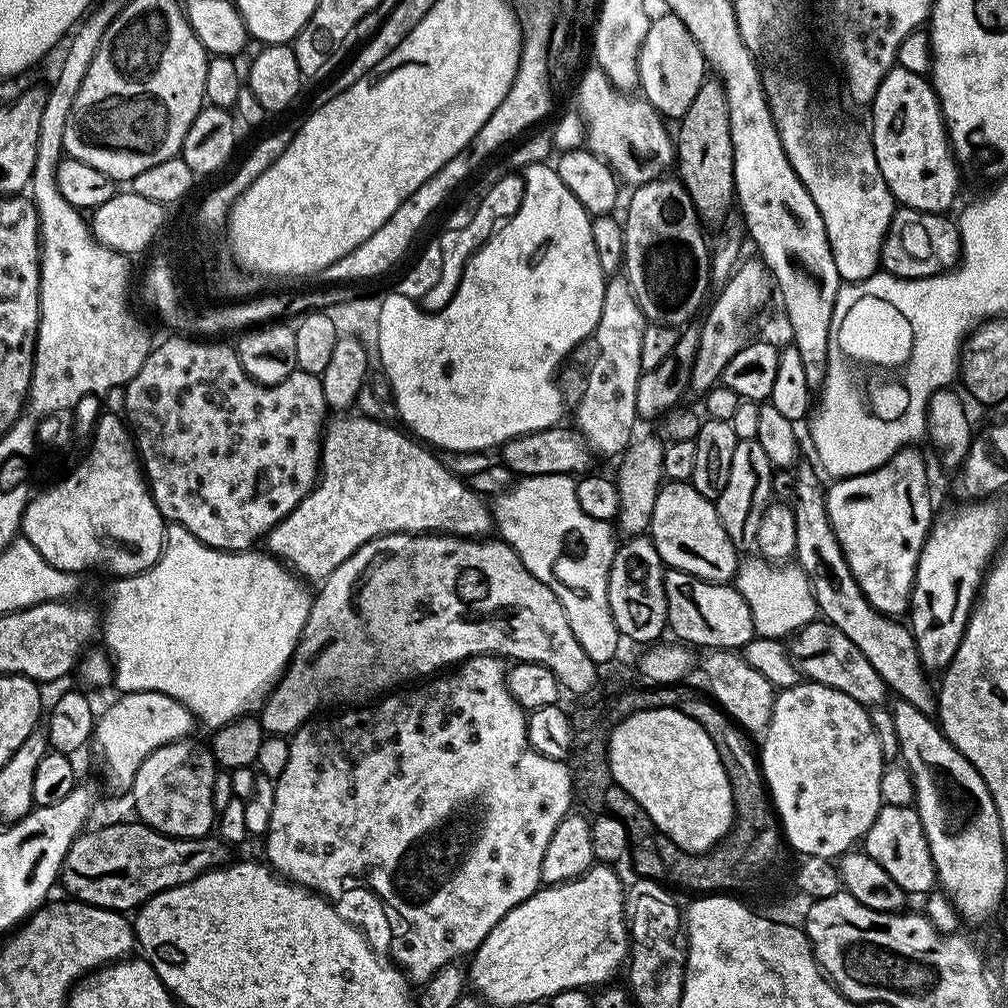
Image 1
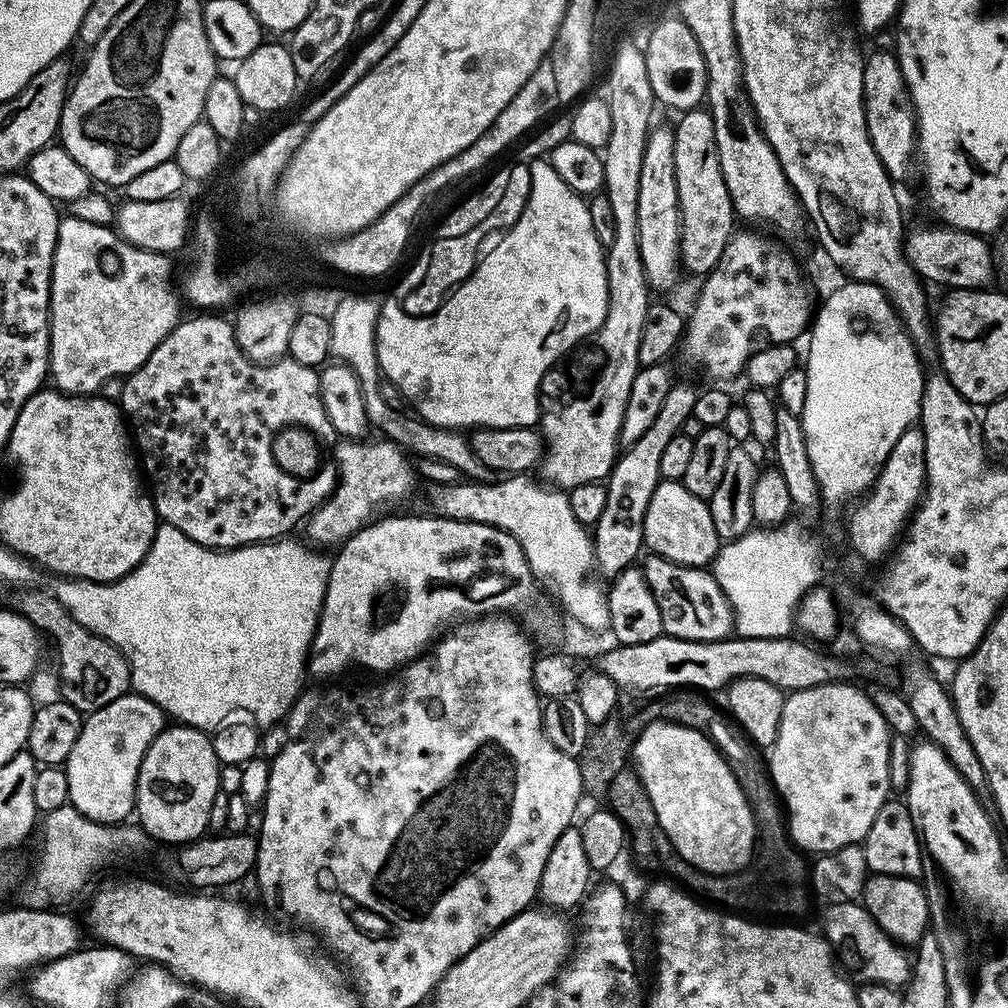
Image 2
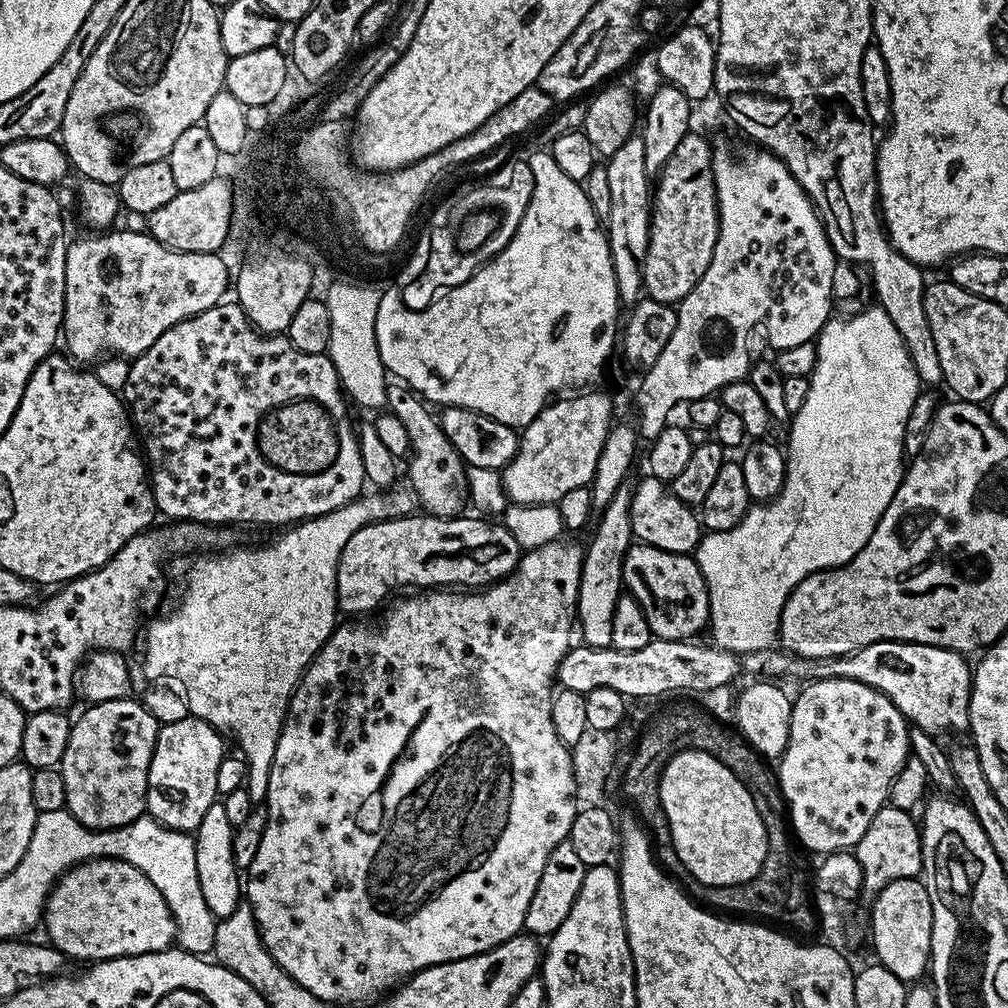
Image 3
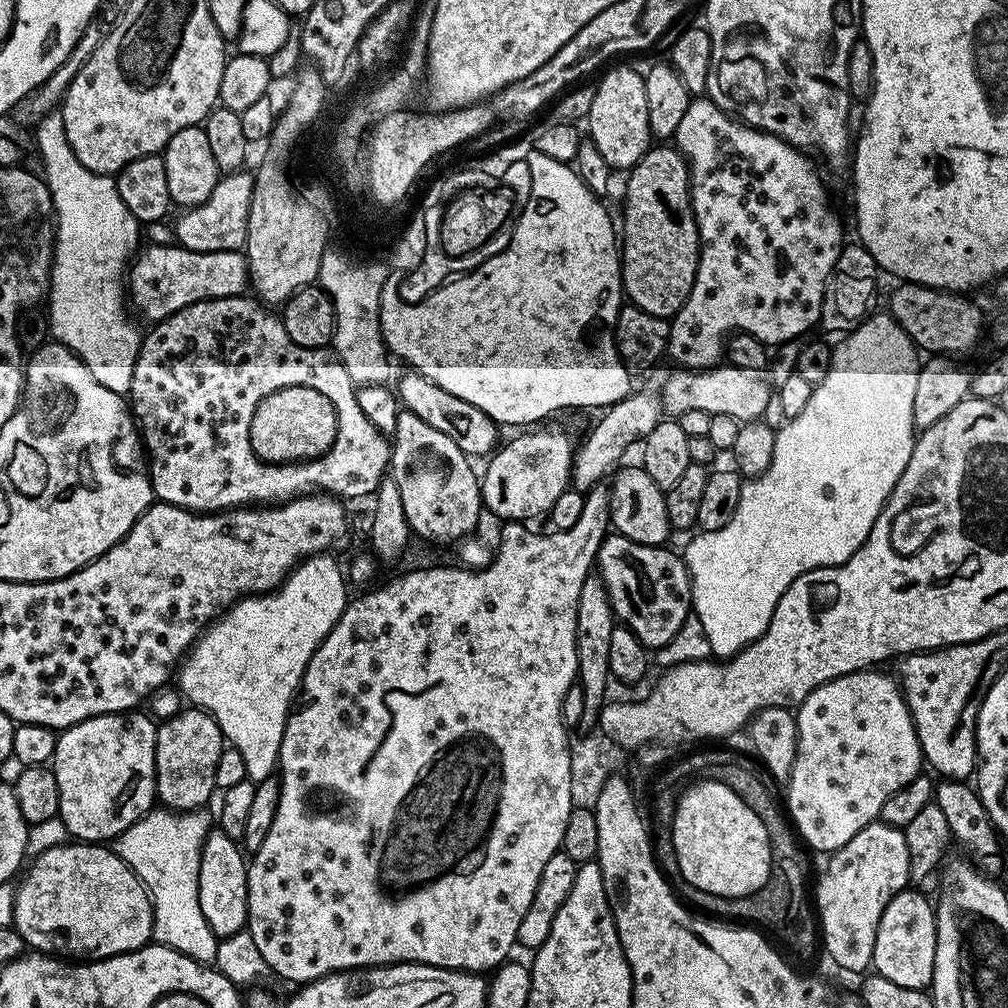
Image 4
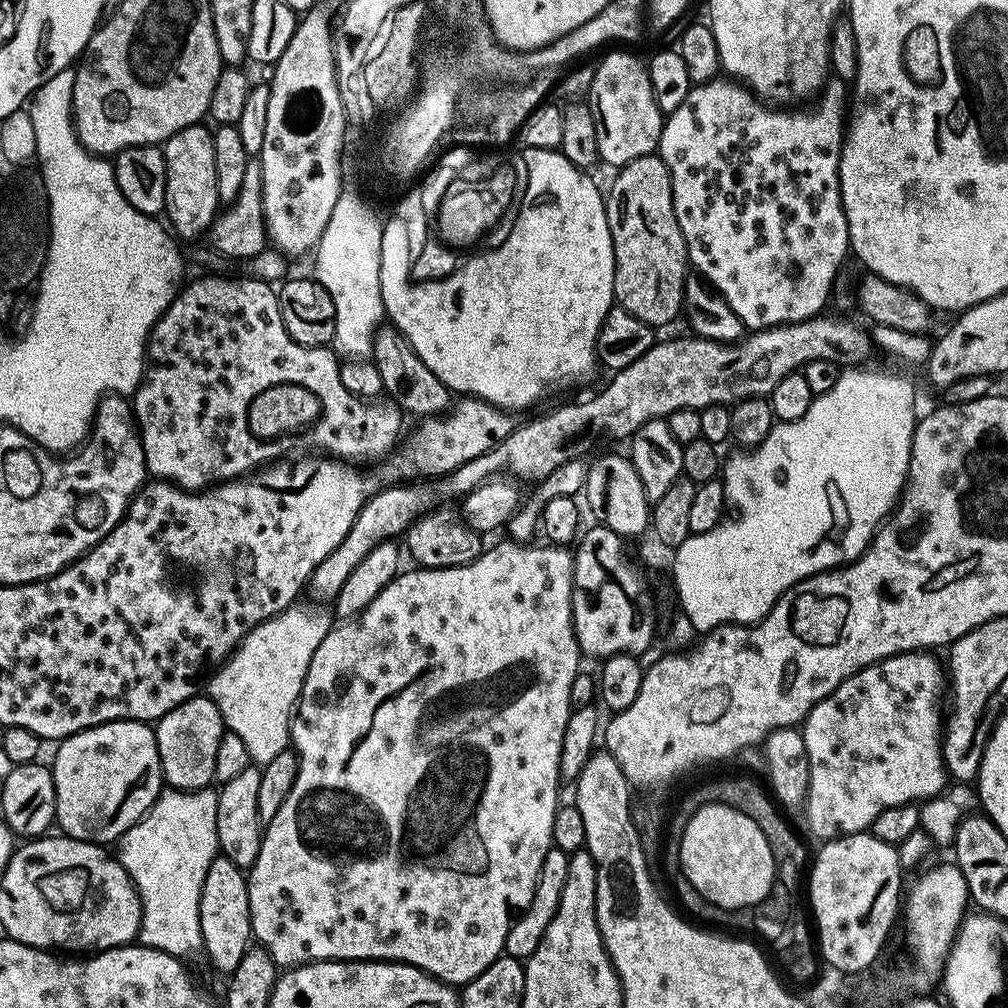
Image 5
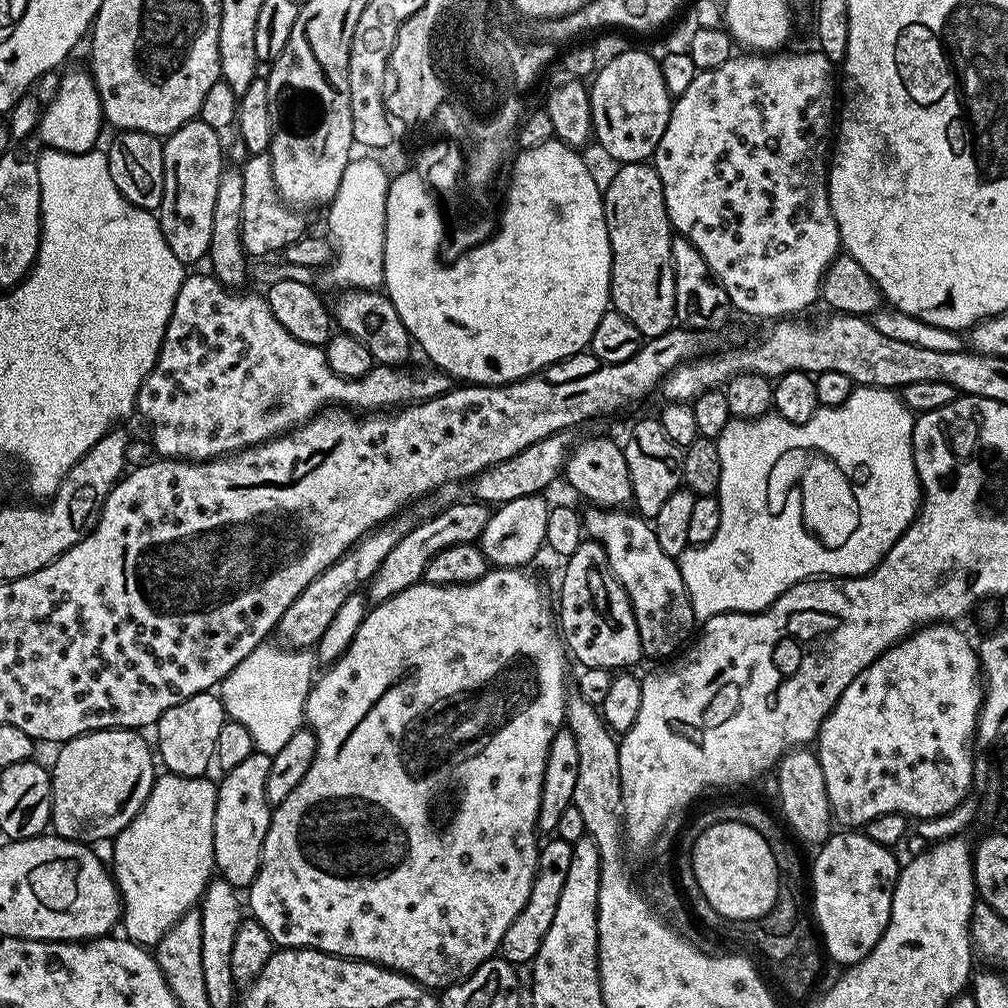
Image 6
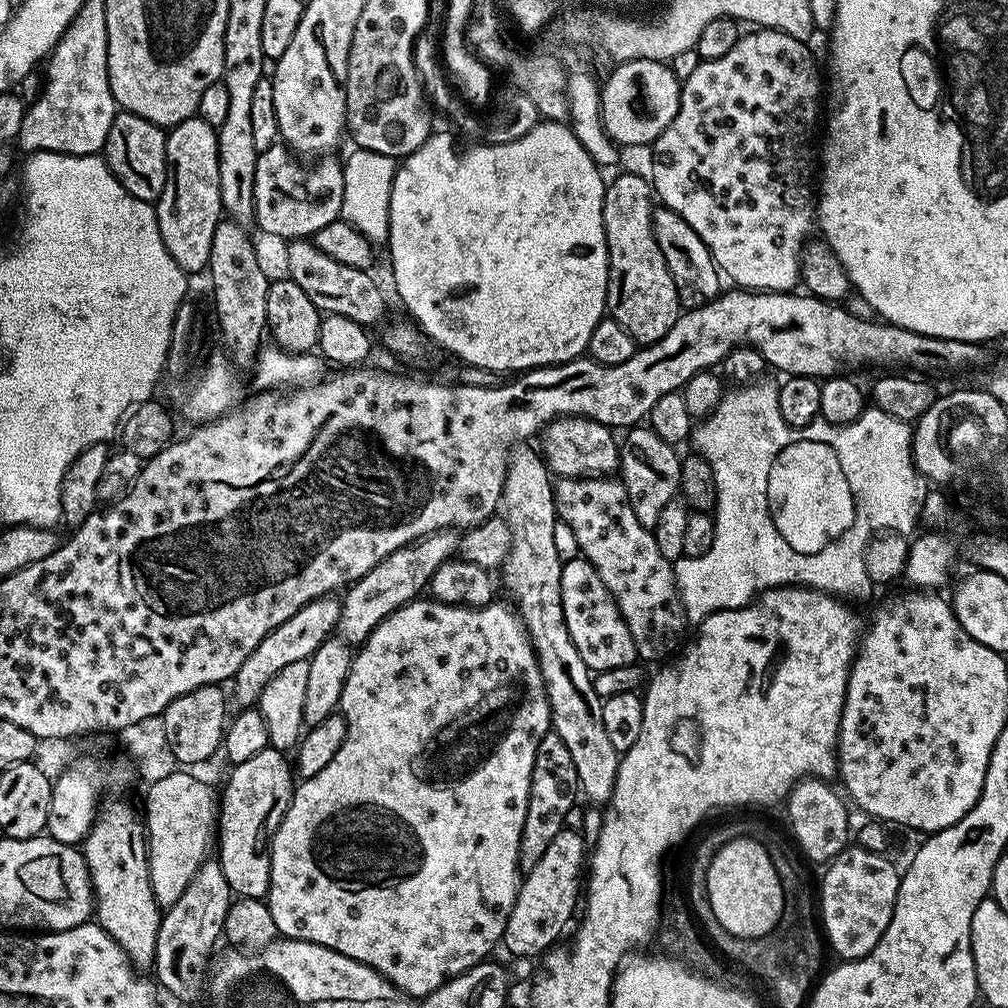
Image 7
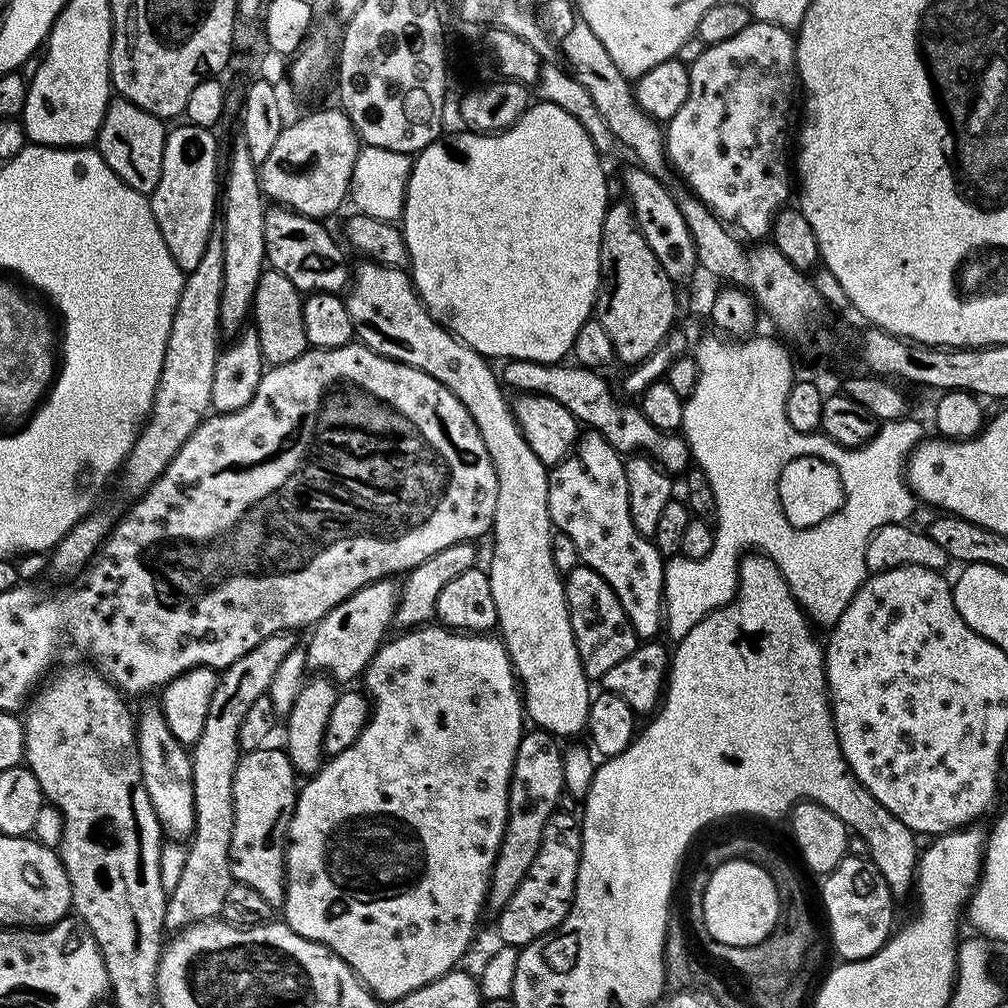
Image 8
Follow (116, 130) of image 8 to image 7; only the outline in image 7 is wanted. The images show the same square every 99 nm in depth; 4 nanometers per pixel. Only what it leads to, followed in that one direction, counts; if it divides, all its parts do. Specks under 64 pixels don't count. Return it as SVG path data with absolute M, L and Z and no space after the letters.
M117 111L114 122L106 134L106 142L102 149L104 161L108 169L115 174L116 180L134 198L155 202L160 199L166 186L166 142L165 129L154 122L146 122L146 118L138 118L138 114Z

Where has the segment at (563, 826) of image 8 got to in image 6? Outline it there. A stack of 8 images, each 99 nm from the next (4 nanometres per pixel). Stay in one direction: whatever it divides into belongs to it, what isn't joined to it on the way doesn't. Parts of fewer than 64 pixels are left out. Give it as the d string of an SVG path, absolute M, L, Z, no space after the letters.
M552 838L548 845L539 849L536 858L536 877L530 890L530 898L526 906L510 922L510 930L500 943L499 955L517 966L527 965L536 959L542 946L542 938L546 938L546 930L550 930L550 922L554 922L554 910L558 910L558 897L562 894L562 886L566 883L566 873L570 866L572 845L562 839Z

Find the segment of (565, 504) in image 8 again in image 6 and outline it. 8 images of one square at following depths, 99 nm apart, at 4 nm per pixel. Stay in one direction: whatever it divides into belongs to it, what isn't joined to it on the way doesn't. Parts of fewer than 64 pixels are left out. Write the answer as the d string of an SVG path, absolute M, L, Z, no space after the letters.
M599 506L585 509L582 512L585 533L604 547L610 570L632 603L634 618L638 622L641 653L647 659L649 656L656 660L652 662L664 662L675 657L693 639L698 628L679 563L658 546L651 523L635 511Z

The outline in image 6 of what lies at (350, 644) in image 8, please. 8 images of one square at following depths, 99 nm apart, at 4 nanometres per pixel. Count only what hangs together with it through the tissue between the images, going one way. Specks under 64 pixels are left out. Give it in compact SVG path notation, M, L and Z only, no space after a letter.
M457 502L441 507L441 512L437 516L432 516L429 520L413 523L411 530L382 558L382 566L372 575L371 580L366 585L366 596L369 601L379 602L388 600L394 594L406 590L410 586L421 583L424 578L426 566L442 550L450 546L459 544L476 544L479 541L482 530L486 530L486 522L490 515L489 505L483 502L471 502L464 504Z

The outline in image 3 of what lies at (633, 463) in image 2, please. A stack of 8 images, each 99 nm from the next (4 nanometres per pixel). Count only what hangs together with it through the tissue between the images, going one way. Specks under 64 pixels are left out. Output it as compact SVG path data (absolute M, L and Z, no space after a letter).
M625 482L599 513L600 521L591 529L592 541L584 548L582 574L578 586L576 620L578 636L589 648L611 648L614 634L614 610L624 588L624 559L634 543L630 522L630 502L633 485Z

